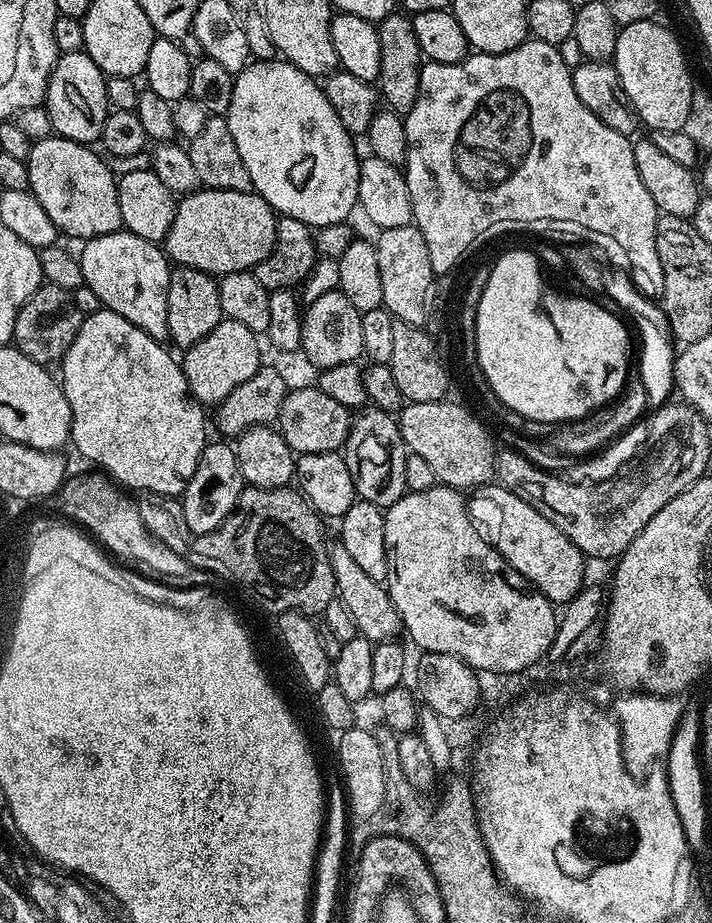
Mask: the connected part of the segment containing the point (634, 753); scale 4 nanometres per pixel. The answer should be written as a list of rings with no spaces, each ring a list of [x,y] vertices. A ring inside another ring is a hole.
[[[639,690],[621,697],[616,704],[614,716],[620,726],[624,764],[631,773],[644,774],[667,755],[672,736],[679,724],[679,719],[682,718],[686,704],[685,701],[680,701],[679,695],[654,696]]]

